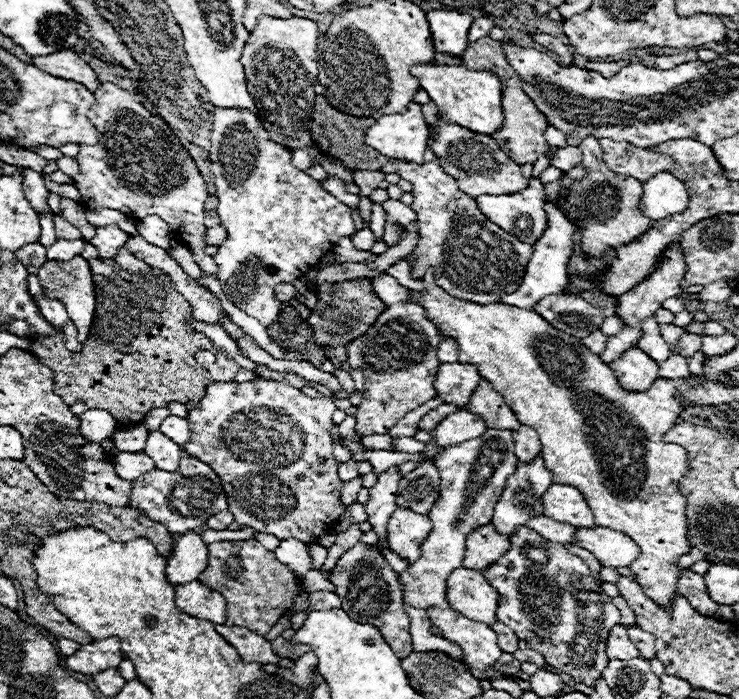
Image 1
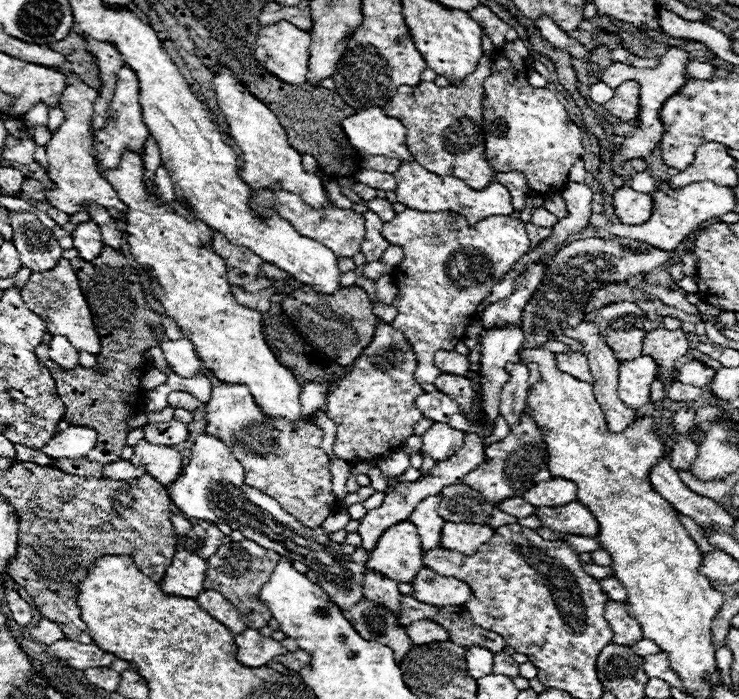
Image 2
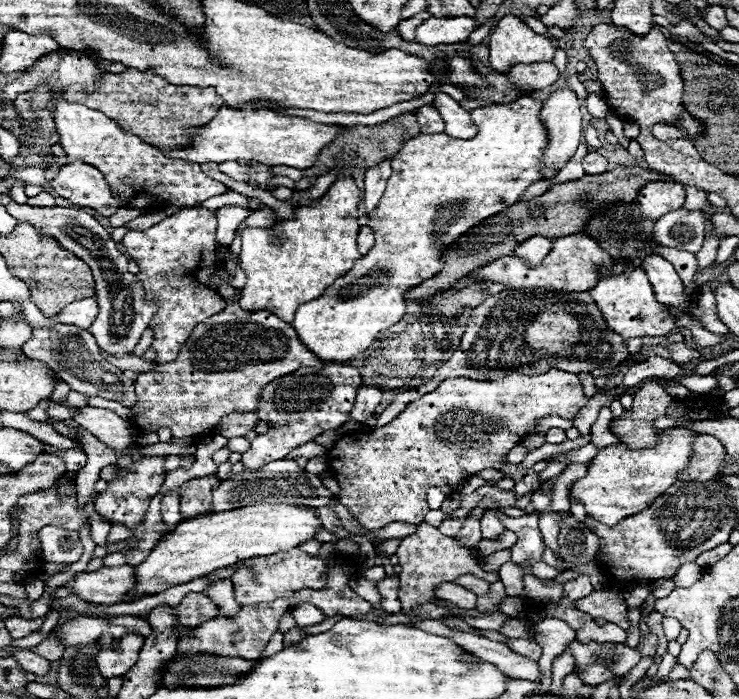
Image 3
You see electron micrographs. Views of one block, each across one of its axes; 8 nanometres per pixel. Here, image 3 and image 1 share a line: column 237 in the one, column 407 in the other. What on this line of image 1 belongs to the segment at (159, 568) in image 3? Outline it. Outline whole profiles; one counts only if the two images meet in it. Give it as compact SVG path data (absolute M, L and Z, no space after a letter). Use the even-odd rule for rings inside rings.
M396 508L388 520L388 546L402 560L412 564L420 556L420 544L430 532L432 522L428 516L416 514L408 508Z

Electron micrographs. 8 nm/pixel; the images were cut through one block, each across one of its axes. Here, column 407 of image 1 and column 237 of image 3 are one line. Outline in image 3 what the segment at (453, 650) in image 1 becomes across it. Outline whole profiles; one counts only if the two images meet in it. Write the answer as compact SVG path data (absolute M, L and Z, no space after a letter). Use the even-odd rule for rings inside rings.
M214 580L212 586L204 594L210 596L214 604L218 604L224 610L226 616L234 616L240 610L240 604L236 604L234 600L234 590L230 580Z

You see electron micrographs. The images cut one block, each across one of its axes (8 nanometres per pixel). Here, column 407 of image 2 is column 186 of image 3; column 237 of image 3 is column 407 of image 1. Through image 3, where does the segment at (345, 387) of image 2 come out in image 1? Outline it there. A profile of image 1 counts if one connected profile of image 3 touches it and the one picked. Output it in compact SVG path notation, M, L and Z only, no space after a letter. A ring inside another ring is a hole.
M400 302L388 306L372 328L346 346L348 364L364 374L364 400L356 412L356 432L362 436L388 434L388 430L410 410L436 398L434 378L440 366L436 356L440 334L426 318L420 304Z

